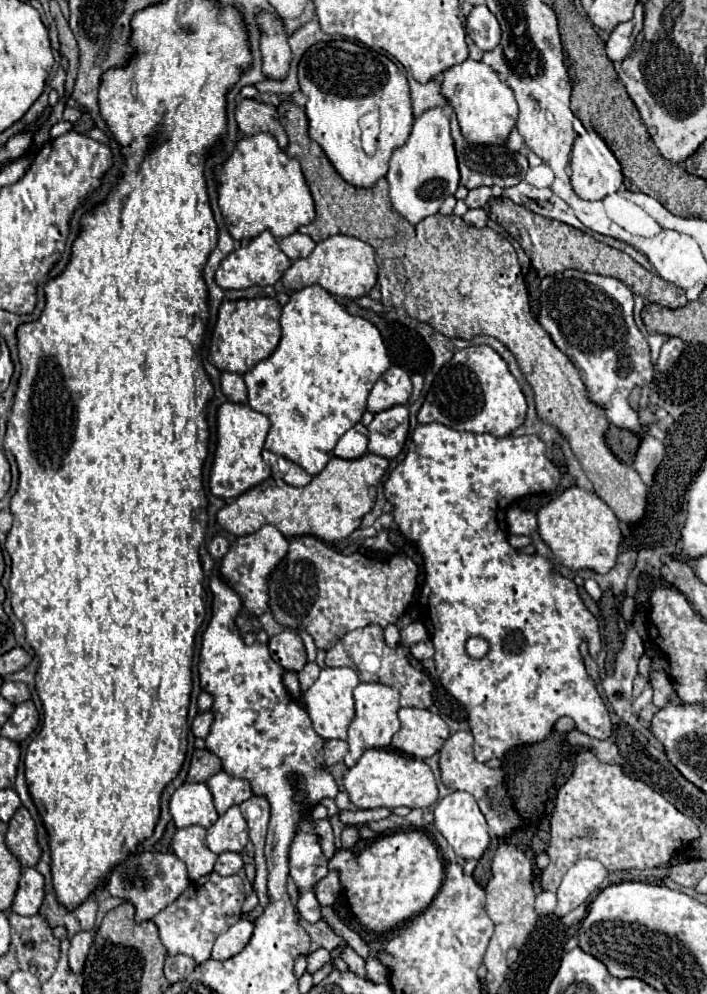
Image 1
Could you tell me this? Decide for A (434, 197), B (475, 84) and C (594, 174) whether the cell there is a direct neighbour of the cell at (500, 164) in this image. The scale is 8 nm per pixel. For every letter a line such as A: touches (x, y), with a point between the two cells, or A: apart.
A: touches (456, 158)
B: touches (467, 139)
C: apart

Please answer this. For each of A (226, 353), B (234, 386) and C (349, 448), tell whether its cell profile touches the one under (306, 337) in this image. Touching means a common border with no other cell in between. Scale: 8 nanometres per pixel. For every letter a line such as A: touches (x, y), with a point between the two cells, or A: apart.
A: touches (275, 347)
B: touches (246, 387)
C: touches (343, 434)

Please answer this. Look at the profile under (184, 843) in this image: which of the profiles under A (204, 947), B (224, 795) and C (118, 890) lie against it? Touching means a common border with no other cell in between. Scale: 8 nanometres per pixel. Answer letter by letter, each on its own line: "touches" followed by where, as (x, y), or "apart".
A: touches (202, 876)
B: apart
C: touches (184, 864)

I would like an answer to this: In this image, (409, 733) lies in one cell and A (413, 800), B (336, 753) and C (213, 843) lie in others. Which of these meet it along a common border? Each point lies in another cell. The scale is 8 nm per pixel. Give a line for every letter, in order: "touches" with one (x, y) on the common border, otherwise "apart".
A: touches (413, 756)
B: apart
C: apart

